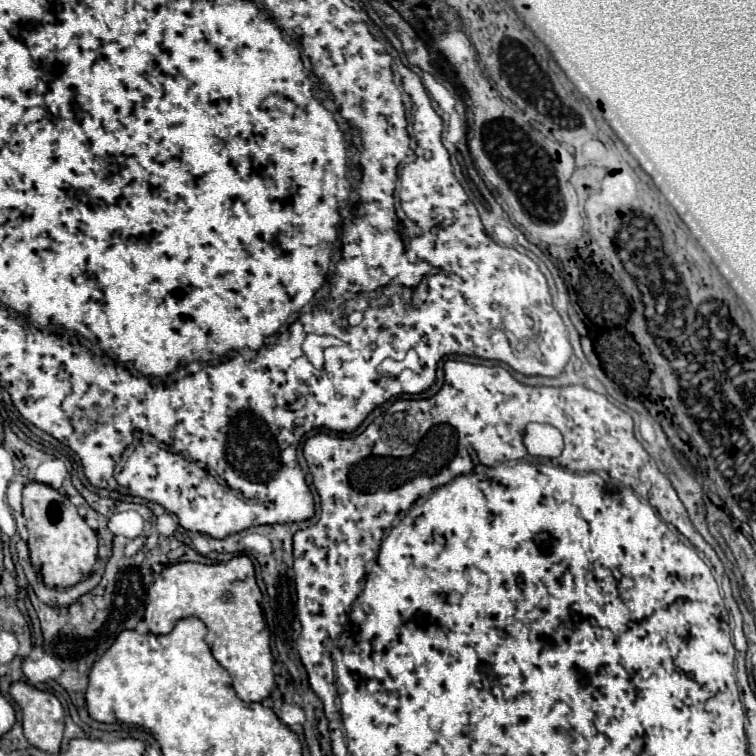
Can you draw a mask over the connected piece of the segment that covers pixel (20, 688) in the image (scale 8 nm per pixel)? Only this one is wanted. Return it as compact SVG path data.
M14 682L10 696L22 708L26 740L44 752L58 754L64 732L64 708L60 700L26 682Z

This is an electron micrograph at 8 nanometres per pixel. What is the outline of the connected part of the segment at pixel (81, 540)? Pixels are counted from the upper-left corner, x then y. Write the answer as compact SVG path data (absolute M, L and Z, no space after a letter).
M28 482L22 490L22 508L29 534L30 559L33 564L40 564L44 584L72 586L86 578L96 562L98 540L96 532L80 518L76 506L72 506L62 492L50 488L48 484Z

